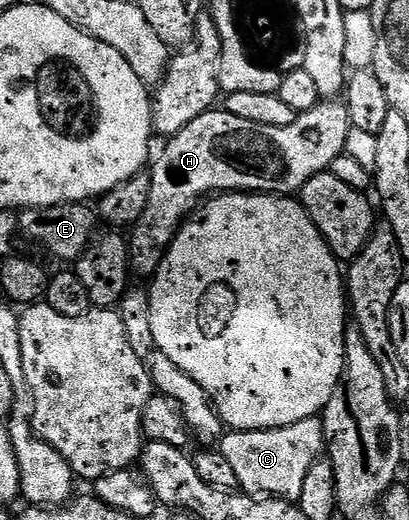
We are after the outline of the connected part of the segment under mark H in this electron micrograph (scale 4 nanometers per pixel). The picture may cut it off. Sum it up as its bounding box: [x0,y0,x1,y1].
[128,102,350,278]

